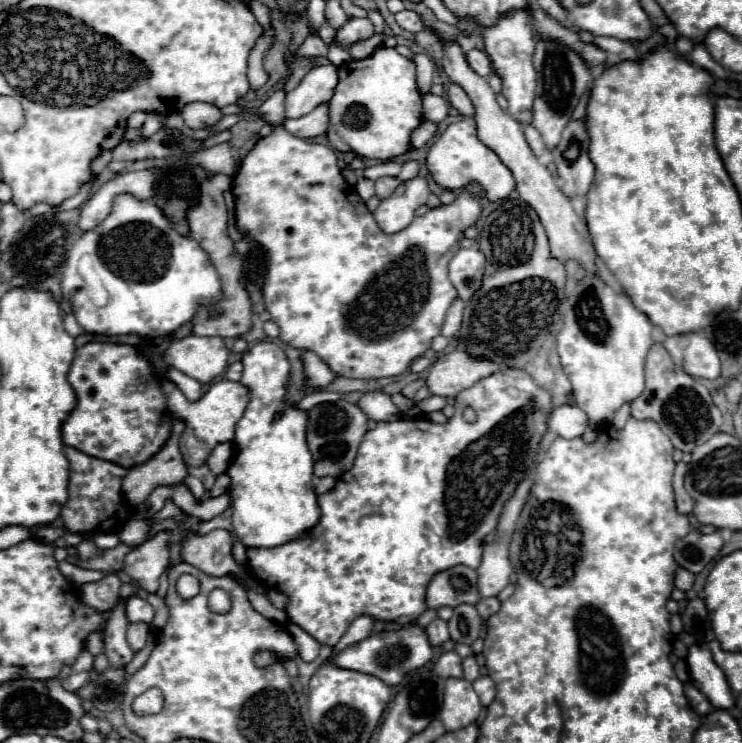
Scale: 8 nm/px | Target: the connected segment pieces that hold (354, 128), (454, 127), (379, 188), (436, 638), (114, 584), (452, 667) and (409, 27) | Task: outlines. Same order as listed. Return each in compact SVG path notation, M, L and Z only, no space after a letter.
M379 47L371 57L339 67L339 83L331 103L329 143L367 159L389 161L411 151L411 133L423 121L421 93L415 83L415 63L395 49Z
M465 117L465 119L457 121L457 123L451 123L439 135L439 139L429 149L427 169L429 169L429 173L433 175L433 179L443 189L451 189L453 191L453 189L465 187L467 183L481 183L489 201L505 199L515 189L513 173L503 165L503 161L497 157L495 151L491 151L487 145L483 145L479 141L473 117Z
M381 177L375 181L375 193L379 199L389 197L399 187L399 181L395 177Z
M435 619L435 621L431 621L427 627L427 635L429 635L429 641L431 641L431 645L441 645L441 643L445 643L447 639L449 639L449 631L447 631L447 621L443 621L443 619Z
M111 573L111 575L105 575L101 581L97 583L89 583L89 585L83 585L81 587L81 601L95 609L95 611L109 611L115 601L119 599L119 589L121 589L121 579Z
M451 651L451 653L443 653L439 657L439 661L435 663L435 673L443 679L449 679L449 677L463 677L463 667L461 667L463 659Z
M409 9L395 13L395 21L397 21L397 25L399 25L401 29L405 29L405 31L417 33L417 31L423 31L423 29L425 29L423 19L421 19L415 11L409 11Z

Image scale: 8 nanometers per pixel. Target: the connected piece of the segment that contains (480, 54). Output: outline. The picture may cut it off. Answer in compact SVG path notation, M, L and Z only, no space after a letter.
M473 49L467 53L467 61L471 65L471 69L483 77L487 77L489 73L493 73L493 67L491 67L491 59L485 51L479 51L479 49Z

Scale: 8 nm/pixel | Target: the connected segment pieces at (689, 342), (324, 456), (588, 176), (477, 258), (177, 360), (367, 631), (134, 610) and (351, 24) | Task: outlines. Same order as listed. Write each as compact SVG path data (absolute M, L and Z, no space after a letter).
M701 333L667 337L663 345L671 353L673 361L691 377L717 379L721 375L719 355L711 349L711 341L707 341Z
M339 399L333 409L329 409L329 403L319 403L313 407L313 411L307 413L307 445L315 461L317 477L325 475L339 477L341 473L351 469L357 455L357 447L365 435L365 425L367 425L365 413L349 401L343 403L343 399Z
M571 119L563 129L561 143L553 151L559 171L559 185L565 195L585 195L595 179L595 165L589 159L589 133L585 119Z
M459 249L449 263L449 277L451 277L459 297L465 303L469 303L471 297L481 287L485 261L487 259L479 249Z
M189 335L171 341L163 359L169 367L175 367L199 383L209 383L219 377L227 367L229 349L221 337Z
M357 617L349 625L349 629L341 637L341 641L335 645L335 653L341 653L345 647L349 647L349 645L353 645L353 643L363 641L365 637L369 637L371 635L371 629L373 629L373 619L371 617Z
M129 597L127 601L127 619L129 623L153 623L153 607L141 597Z
M349 19L345 25L337 29L337 43L349 51L349 47L357 41L369 39L373 35L373 25L369 19Z

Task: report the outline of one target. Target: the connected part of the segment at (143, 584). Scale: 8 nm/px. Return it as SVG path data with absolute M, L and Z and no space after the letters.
M161 531L141 547L133 549L125 559L125 573L147 593L155 593L159 575L169 563L169 533Z

